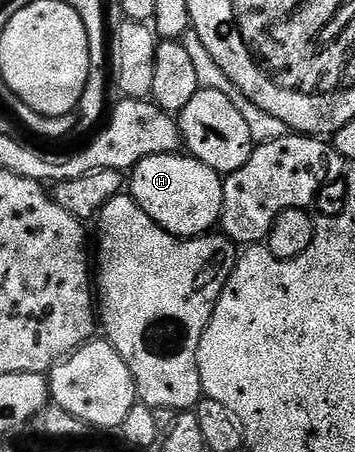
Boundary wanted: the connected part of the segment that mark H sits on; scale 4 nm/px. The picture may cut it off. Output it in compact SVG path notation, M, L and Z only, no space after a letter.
M159 154L143 158L131 169L128 191L145 213L163 230L178 238L212 233L218 227L223 210L225 181L222 173L203 166L188 154Z

